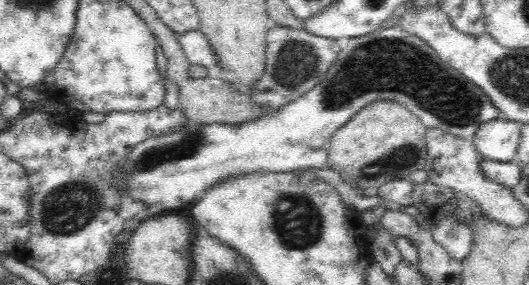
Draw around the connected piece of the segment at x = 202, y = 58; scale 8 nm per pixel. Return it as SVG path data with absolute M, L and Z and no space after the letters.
M193 29L187 33L177 33L177 38L189 64L203 65L205 69L217 64L217 58L213 54L209 40L201 30Z

